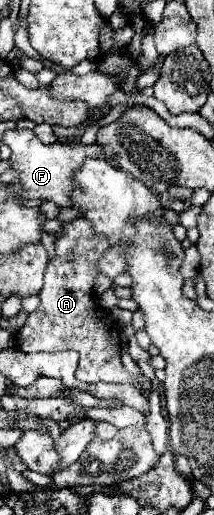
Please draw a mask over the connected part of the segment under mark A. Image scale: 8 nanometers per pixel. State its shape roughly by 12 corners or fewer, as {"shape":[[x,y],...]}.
{"shape":[[90,221],[54,235],[44,315],[20,351],[80,353],[76,379],[136,381],[120,333],[92,293],[108,249]]}

